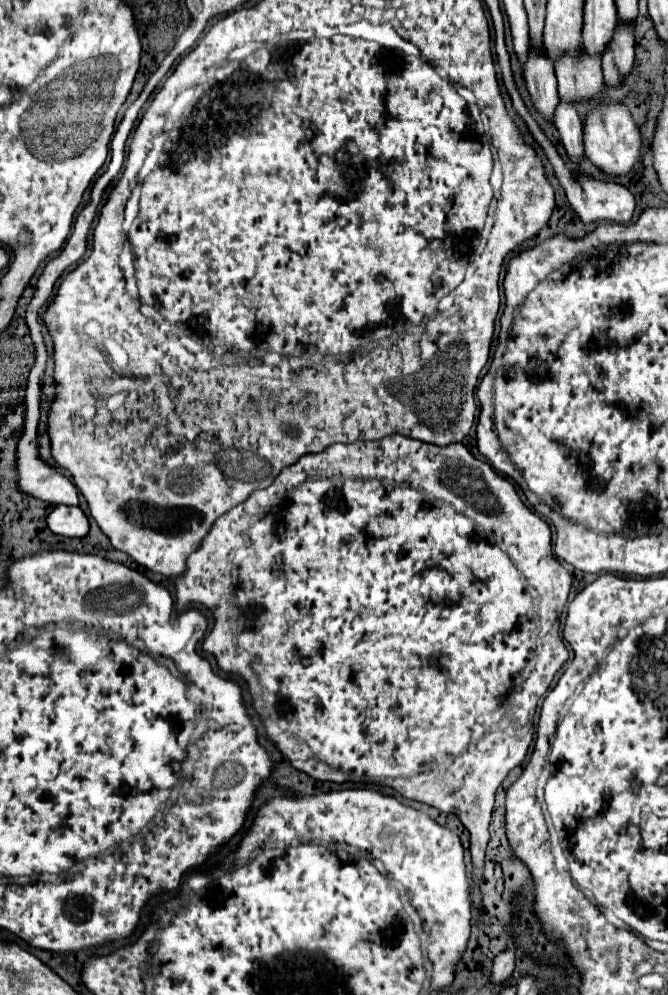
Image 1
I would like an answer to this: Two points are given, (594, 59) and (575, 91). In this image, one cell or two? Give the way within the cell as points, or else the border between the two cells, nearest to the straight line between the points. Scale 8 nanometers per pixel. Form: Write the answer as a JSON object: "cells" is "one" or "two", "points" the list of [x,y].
{"cells":"one","points":[[587,77]]}

